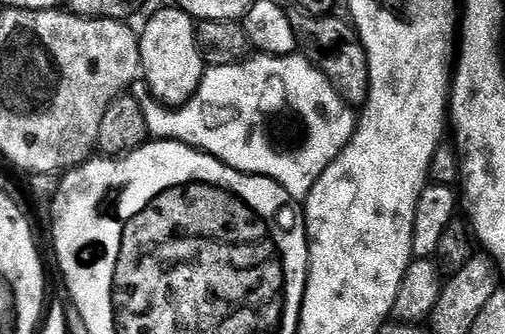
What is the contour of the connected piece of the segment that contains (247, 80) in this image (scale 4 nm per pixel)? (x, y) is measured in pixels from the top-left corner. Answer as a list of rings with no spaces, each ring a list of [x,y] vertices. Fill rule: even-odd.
[[[251,55],[235,65],[204,68],[197,91],[178,107],[164,105],[150,95],[140,96],[139,102],[141,111],[145,111],[147,132],[152,138],[180,141],[183,145],[224,161],[237,171],[250,173],[252,177],[273,179],[296,199],[306,199],[320,175],[331,166],[333,159],[337,159],[337,155],[341,155],[343,148],[351,142],[357,120],[356,110],[336,91],[333,83],[329,83],[326,75],[302,55]],[[271,109],[275,109],[275,113],[295,113],[295,121],[303,125],[303,145],[295,145],[295,149],[291,149],[287,157],[279,157],[279,153],[275,153],[275,149],[267,145],[267,137],[263,137],[263,121],[267,121],[267,113],[271,113]]]

